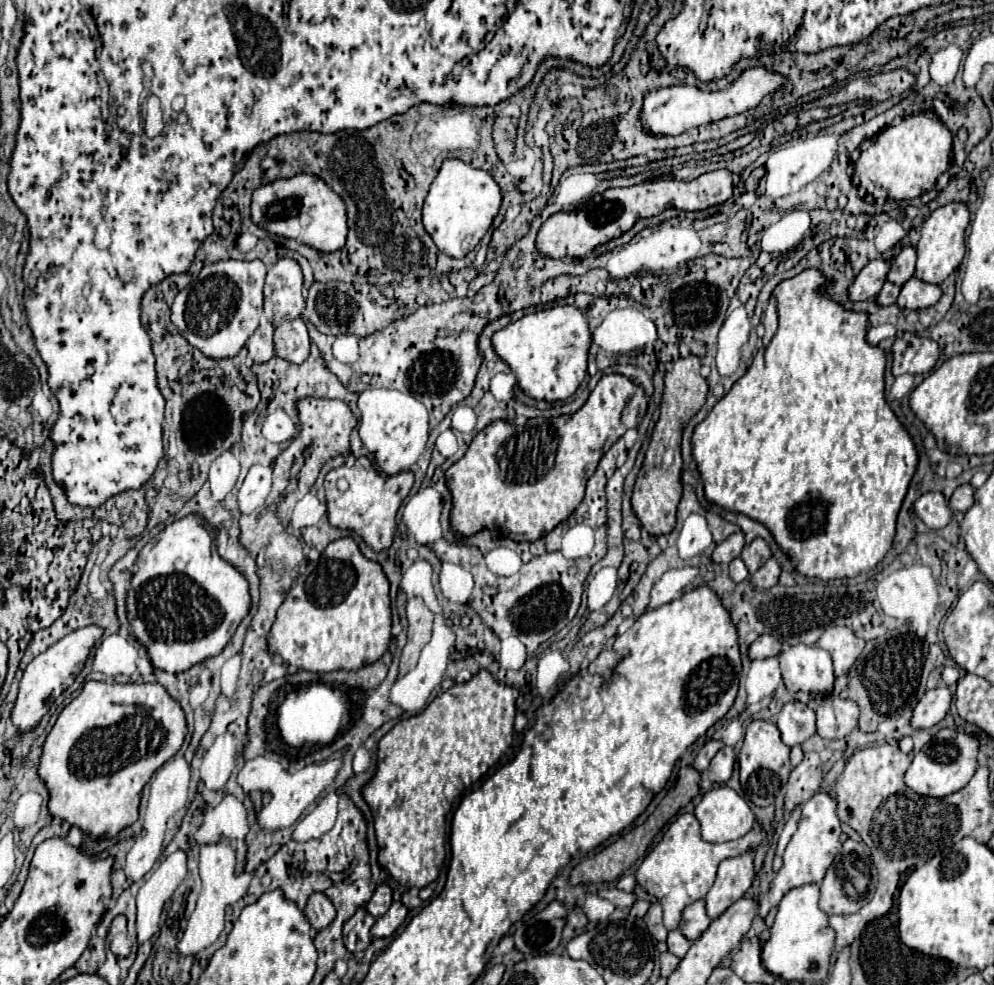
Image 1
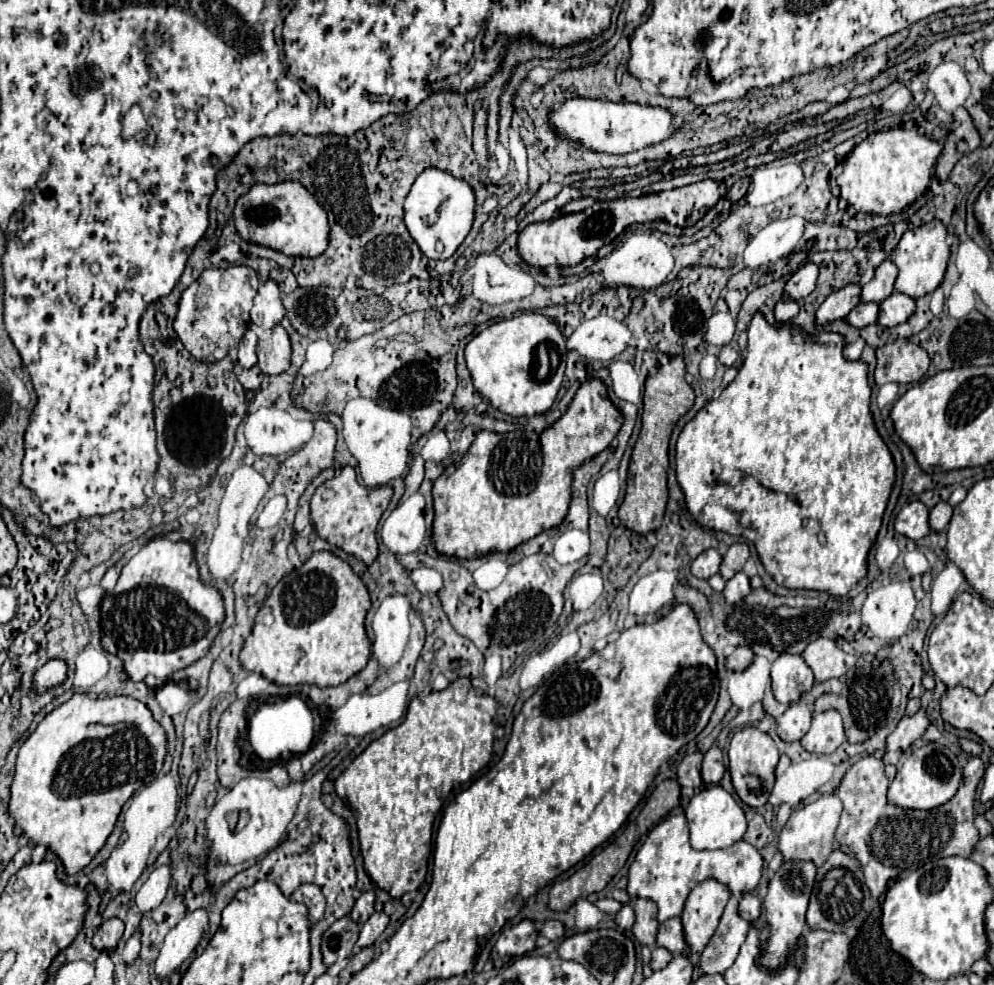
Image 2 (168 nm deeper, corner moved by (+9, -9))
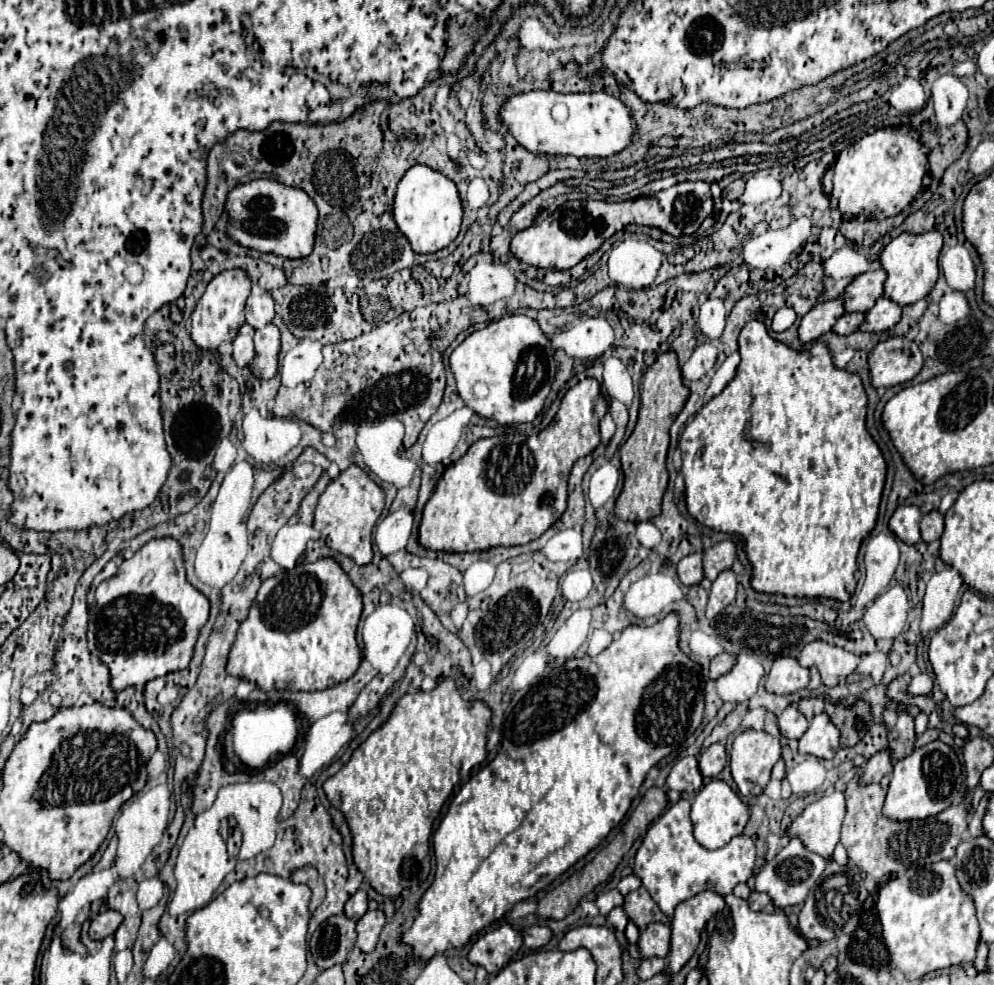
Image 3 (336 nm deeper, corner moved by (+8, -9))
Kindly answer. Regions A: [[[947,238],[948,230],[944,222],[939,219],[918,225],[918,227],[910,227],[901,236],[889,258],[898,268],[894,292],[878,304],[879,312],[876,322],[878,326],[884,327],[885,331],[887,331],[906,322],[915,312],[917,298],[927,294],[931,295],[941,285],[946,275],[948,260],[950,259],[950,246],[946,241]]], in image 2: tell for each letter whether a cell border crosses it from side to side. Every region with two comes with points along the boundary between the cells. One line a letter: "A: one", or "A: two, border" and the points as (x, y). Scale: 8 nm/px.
A: two, border (894, 291), (900, 291), (916, 300)

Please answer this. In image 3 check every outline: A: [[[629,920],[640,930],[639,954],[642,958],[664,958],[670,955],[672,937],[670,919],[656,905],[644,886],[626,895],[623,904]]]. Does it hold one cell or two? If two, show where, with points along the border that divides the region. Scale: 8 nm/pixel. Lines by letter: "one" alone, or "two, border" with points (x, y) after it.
A: two, border (669, 922), (653, 921), (640, 931)

